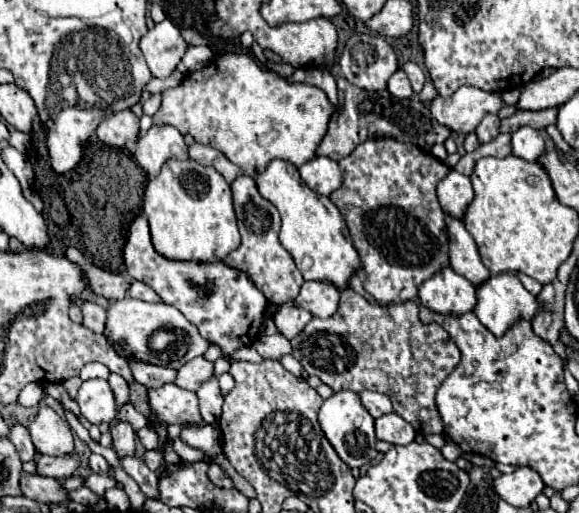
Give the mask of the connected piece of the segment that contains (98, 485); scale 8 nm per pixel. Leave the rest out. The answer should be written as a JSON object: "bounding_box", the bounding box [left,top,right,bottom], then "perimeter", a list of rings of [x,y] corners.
{"bounding_box":[84,473,117,497],"perimeter":[[[95,473],[87,476],[84,481],[85,487],[89,487],[89,489],[101,497],[104,495],[105,491],[116,487],[116,484],[117,481],[114,478]]]}

